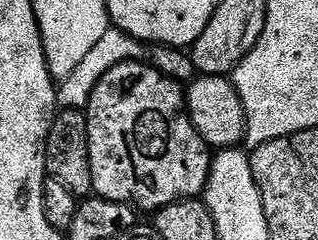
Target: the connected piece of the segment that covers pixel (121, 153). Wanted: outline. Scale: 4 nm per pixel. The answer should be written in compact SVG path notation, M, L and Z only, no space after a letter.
M143 60L121 62L121 66L113 66L113 70L97 82L97 90L93 90L85 111L93 192L98 199L134 205L139 210L158 210L178 200L202 197L211 173L213 152L189 118L182 83L171 80Z

